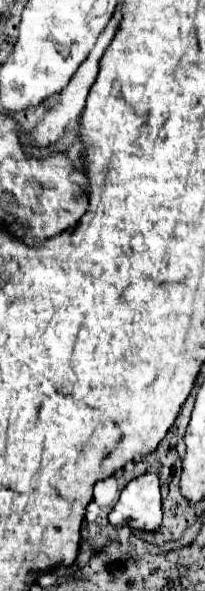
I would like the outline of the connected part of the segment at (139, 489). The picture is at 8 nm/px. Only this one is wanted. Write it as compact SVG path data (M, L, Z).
M155 474L139 476L129 482L119 502L109 514L113 526L129 526L133 530L155 532L161 526L161 492Z

